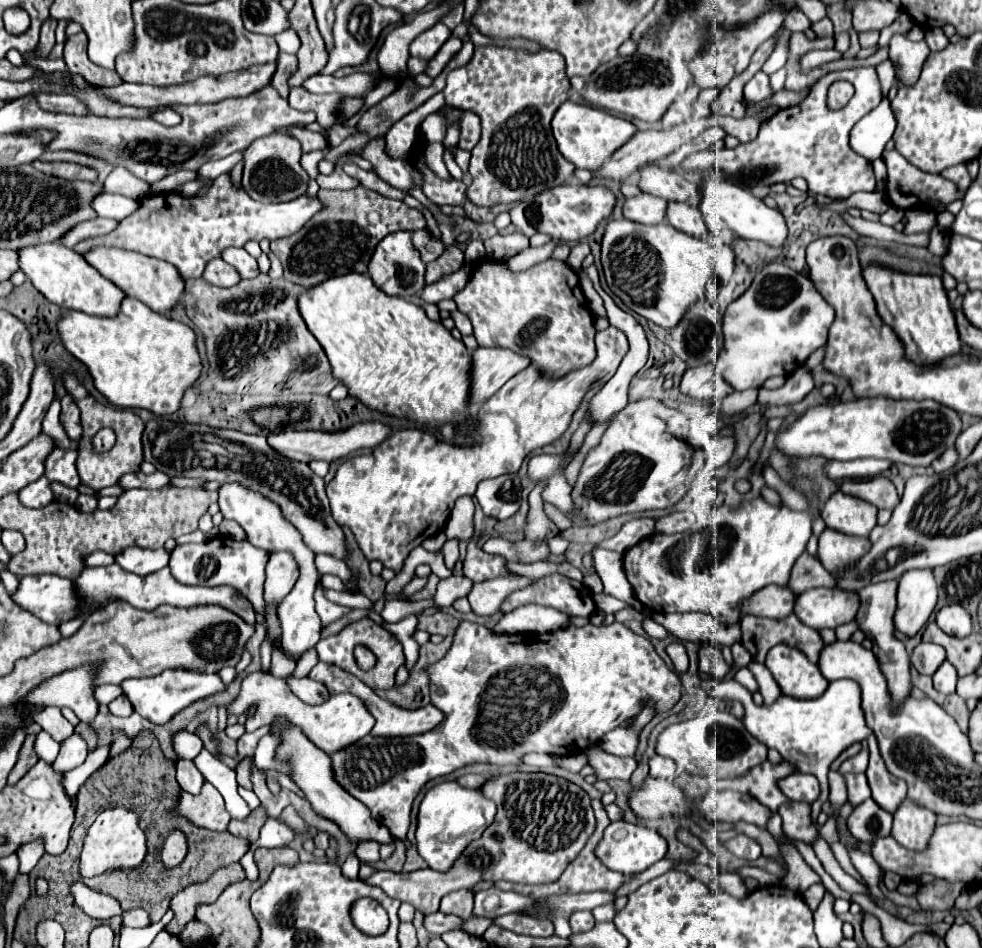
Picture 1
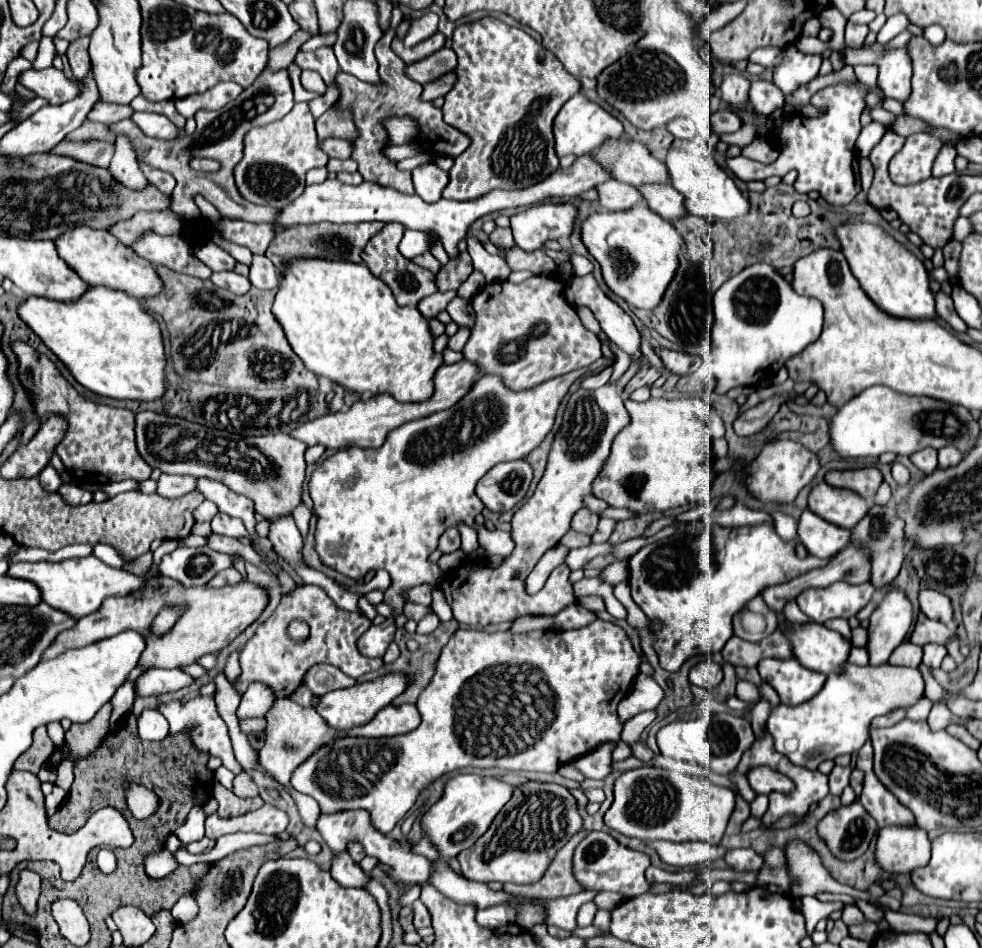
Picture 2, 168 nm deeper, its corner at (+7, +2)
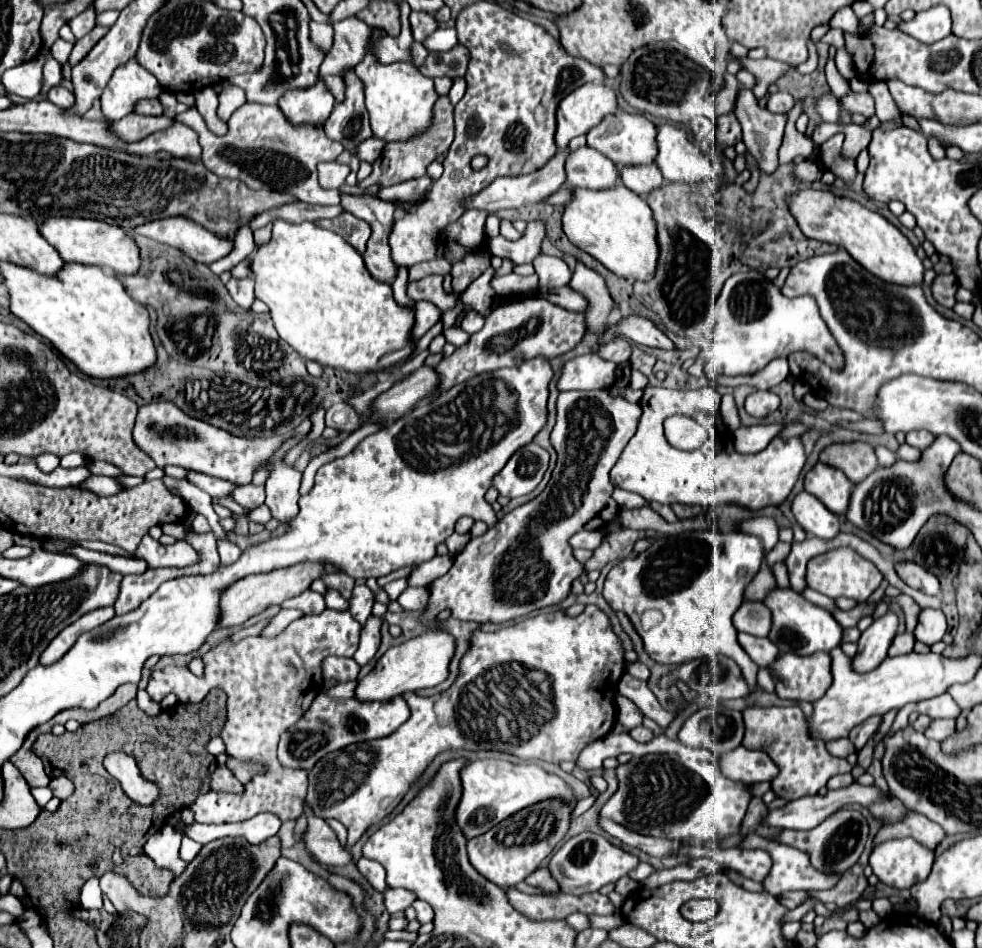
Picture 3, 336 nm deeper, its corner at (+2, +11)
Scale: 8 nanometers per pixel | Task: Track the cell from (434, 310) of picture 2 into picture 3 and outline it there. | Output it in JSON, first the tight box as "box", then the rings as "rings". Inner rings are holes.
{"box":[413,301,441,339],"rings":[[[419,301],[415,305],[415,313],[417,313],[417,325],[413,327],[413,337],[421,339],[425,331],[429,331],[441,317],[441,309],[437,305],[433,305],[431,301]]]}

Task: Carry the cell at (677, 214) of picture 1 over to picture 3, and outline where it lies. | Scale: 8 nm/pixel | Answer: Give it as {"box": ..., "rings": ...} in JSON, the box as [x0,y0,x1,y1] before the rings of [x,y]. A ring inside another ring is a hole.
{"box":[619,165,665,197],"rings":[[[657,165],[623,167],[619,173],[621,173],[623,185],[641,197],[647,197],[651,191],[661,189],[665,185],[665,179],[661,177],[661,171],[657,169]]]}

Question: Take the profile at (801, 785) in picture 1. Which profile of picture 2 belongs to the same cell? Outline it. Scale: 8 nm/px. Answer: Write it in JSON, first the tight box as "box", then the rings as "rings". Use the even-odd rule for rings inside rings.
{"box":[746,766,792,794],"rings":[[[754,766],[746,774],[750,788],[756,794],[770,794],[770,792],[790,792],[792,790],[792,780],[786,778],[784,774],[768,768],[768,766]]]}

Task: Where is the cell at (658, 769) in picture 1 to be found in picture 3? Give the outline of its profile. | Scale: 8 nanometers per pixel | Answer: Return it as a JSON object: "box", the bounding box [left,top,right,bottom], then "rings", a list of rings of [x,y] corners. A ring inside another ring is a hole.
{"box":[629,725,655,743],"rings":[[[639,725],[639,727],[635,727],[635,729],[631,729],[629,731],[629,735],[635,739],[635,741],[639,741],[639,743],[649,743],[655,735],[647,729],[647,727],[643,727],[643,725]]]}

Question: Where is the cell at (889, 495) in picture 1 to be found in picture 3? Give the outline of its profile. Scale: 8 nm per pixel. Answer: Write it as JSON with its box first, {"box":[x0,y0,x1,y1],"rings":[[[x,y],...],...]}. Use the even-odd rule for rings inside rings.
{"box":[821,443,877,483],"rings":[[[867,443],[831,445],[821,453],[821,463],[841,469],[849,481],[861,483],[877,469],[877,455]]]}

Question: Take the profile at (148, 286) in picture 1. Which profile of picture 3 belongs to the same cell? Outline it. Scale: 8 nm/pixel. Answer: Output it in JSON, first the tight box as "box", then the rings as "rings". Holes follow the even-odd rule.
{"box":[39,217,141,275],"rings":[[[53,217],[49,221],[43,221],[39,229],[41,235],[59,251],[65,263],[97,265],[109,269],[111,273],[121,273],[121,275],[135,275],[141,269],[141,253],[137,249],[133,235],[117,225],[79,217]]]}

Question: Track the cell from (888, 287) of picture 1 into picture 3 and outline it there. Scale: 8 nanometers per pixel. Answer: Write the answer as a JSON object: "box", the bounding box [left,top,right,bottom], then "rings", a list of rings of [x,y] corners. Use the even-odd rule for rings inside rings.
{"box":[789,189,925,287],"rings":[[[813,189],[793,195],[789,201],[789,207],[791,207],[791,213],[797,217],[801,231],[807,237],[843,247],[845,251],[851,253],[851,257],[861,267],[865,267],[869,273],[873,273],[881,281],[903,285],[903,287],[923,285],[923,275],[925,275],[923,261],[917,257],[915,247],[909,243],[909,239],[883,215],[859,205],[853,199],[835,197],[833,193],[813,191]]]}

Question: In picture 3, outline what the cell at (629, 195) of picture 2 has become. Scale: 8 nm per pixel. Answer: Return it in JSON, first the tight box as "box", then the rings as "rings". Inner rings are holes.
{"box":[567,147,619,191],"rings":[[[581,147],[571,151],[567,159],[567,183],[571,187],[603,191],[619,183],[619,171],[605,155],[591,147]]]}

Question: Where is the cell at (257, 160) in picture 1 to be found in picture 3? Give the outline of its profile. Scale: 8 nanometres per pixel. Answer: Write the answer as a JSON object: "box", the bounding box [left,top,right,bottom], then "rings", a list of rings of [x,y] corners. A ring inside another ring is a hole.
{"box":[177,103,343,205],"rings":[[[245,103],[231,115],[229,133],[225,137],[217,137],[215,133],[211,133],[195,107],[187,109],[177,119],[199,133],[199,143],[203,149],[201,161],[219,177],[239,179],[251,189],[283,191],[305,203],[339,205],[339,193],[323,189],[317,183],[317,163],[333,161],[343,151],[343,145],[329,139],[323,127],[309,123],[293,125],[279,107],[253,103]]]}

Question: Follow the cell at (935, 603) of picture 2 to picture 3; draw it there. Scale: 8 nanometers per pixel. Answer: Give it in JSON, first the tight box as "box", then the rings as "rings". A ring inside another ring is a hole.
{"box":[895,565,941,595],"rings":[[[895,565],[899,577],[913,589],[919,589],[927,595],[939,595],[941,593],[941,585],[937,581],[937,577],[933,577],[933,573],[929,573],[927,569],[921,569],[919,565]]]}

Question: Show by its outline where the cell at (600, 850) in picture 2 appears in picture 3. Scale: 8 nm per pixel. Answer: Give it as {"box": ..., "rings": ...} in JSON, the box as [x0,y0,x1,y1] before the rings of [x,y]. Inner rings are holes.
{"box":[549,831,639,895],"rings":[[[583,831],[571,837],[569,841],[565,841],[563,847],[549,861],[549,869],[551,873],[555,873],[561,891],[569,895],[599,891],[603,885],[617,883],[621,877],[629,875],[629,871],[633,871],[637,865],[639,865],[639,857],[623,851],[621,847],[611,845],[603,835],[591,831]]]}

